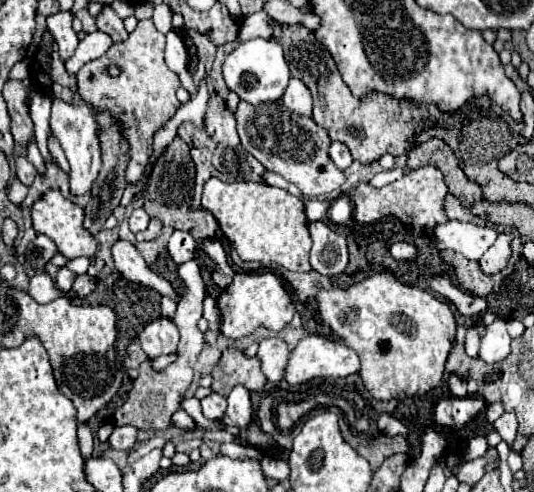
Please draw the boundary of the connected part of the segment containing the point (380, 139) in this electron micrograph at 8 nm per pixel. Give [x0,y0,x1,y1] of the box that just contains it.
[271,20,429,162]

